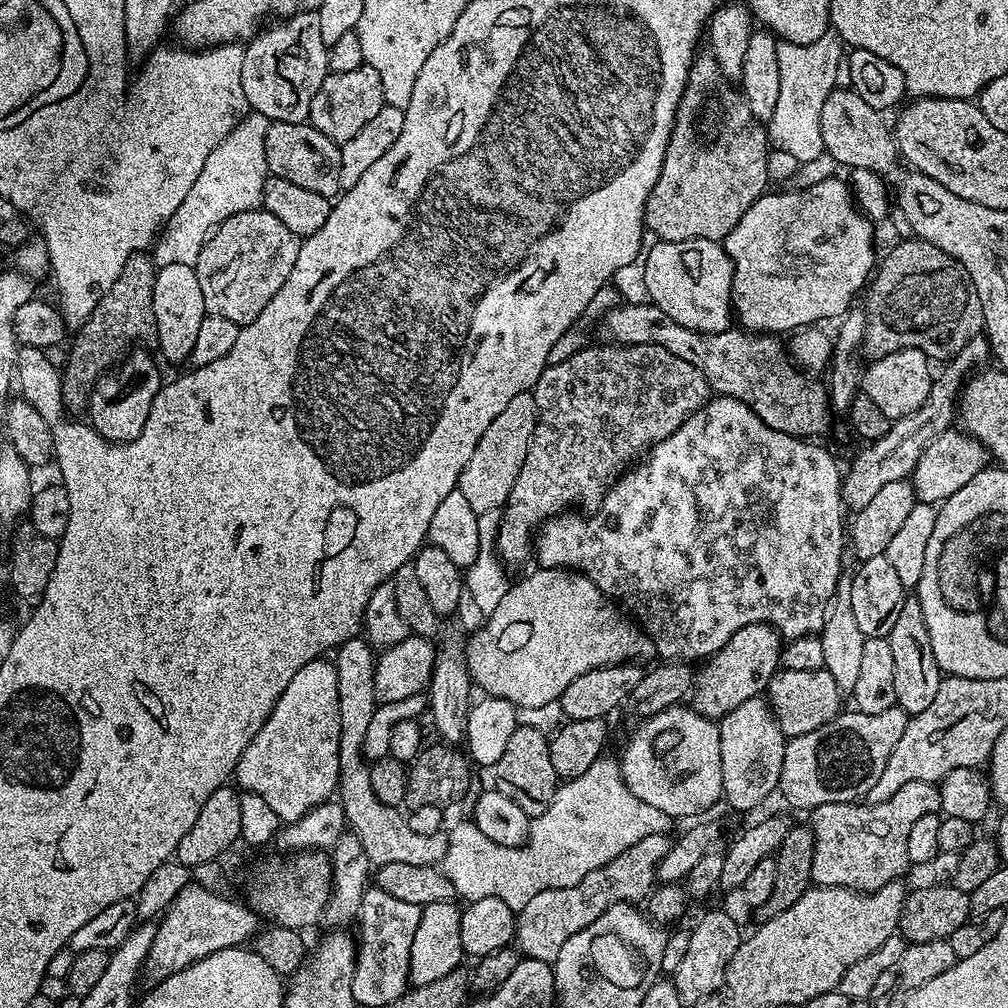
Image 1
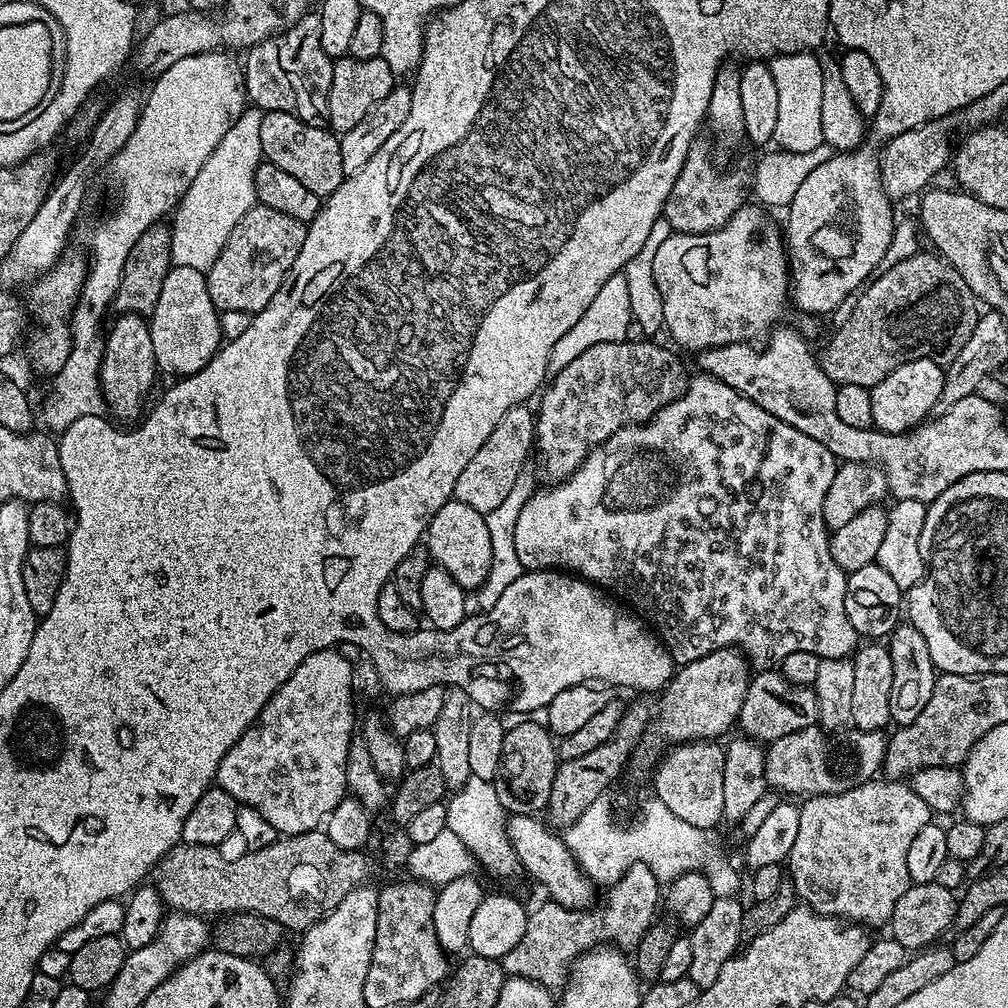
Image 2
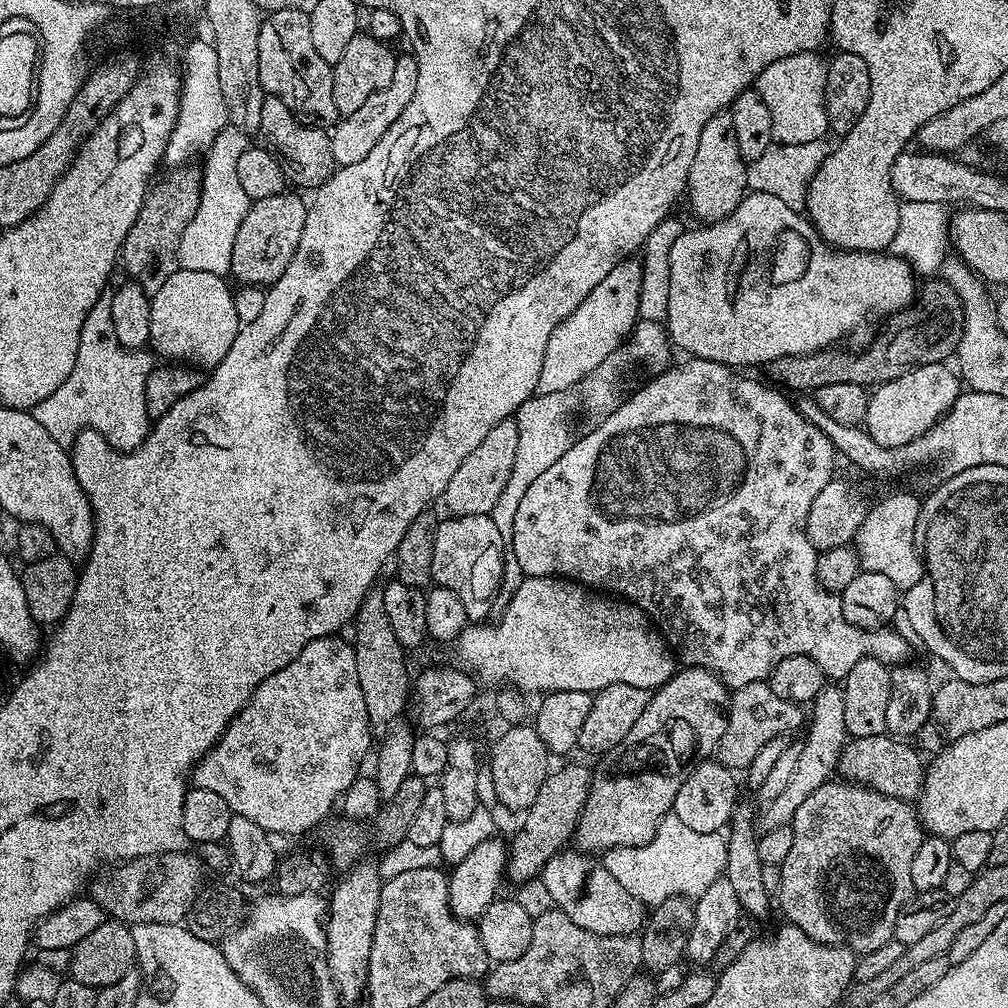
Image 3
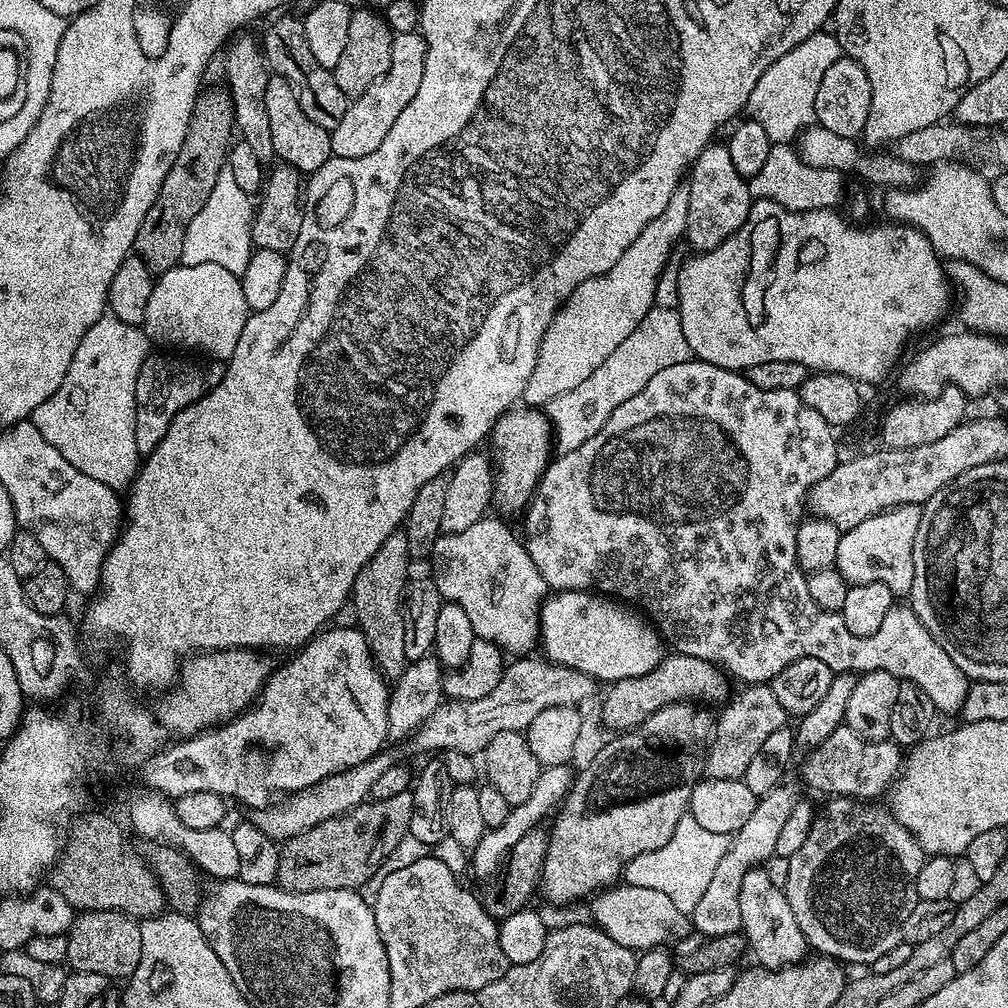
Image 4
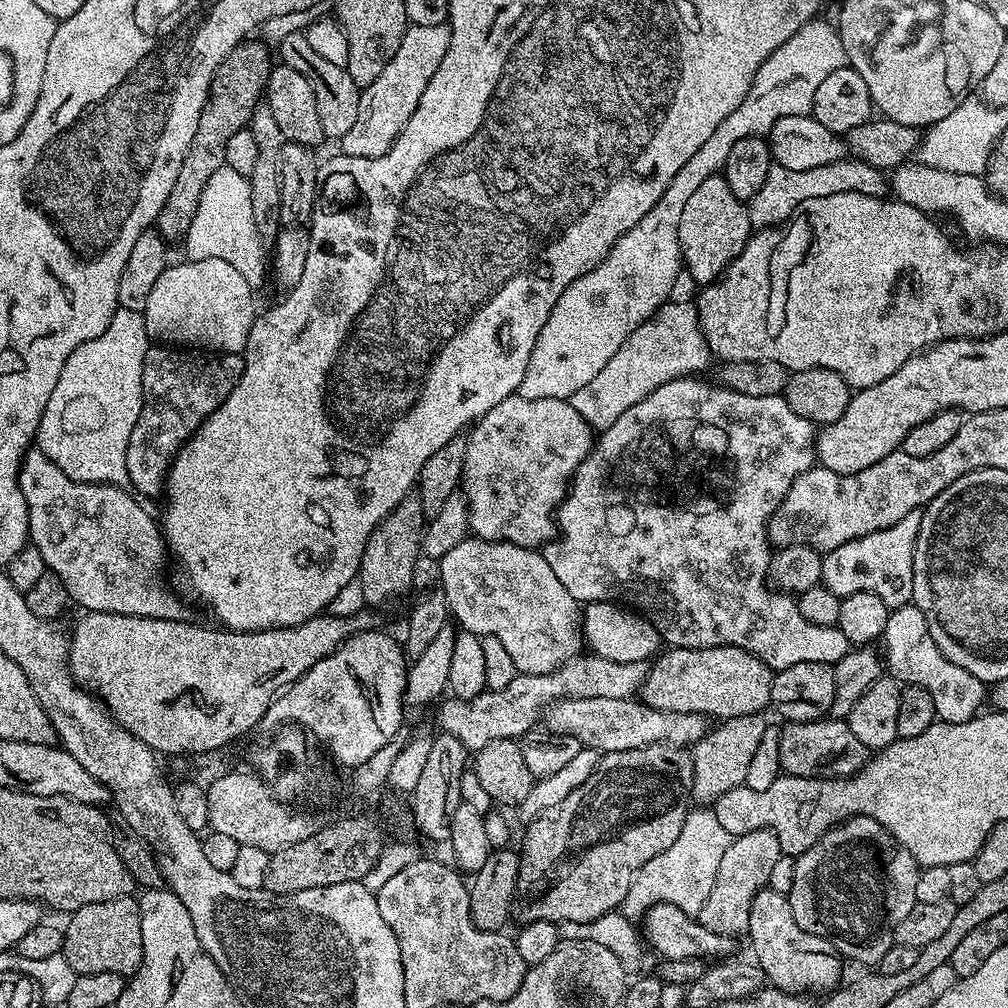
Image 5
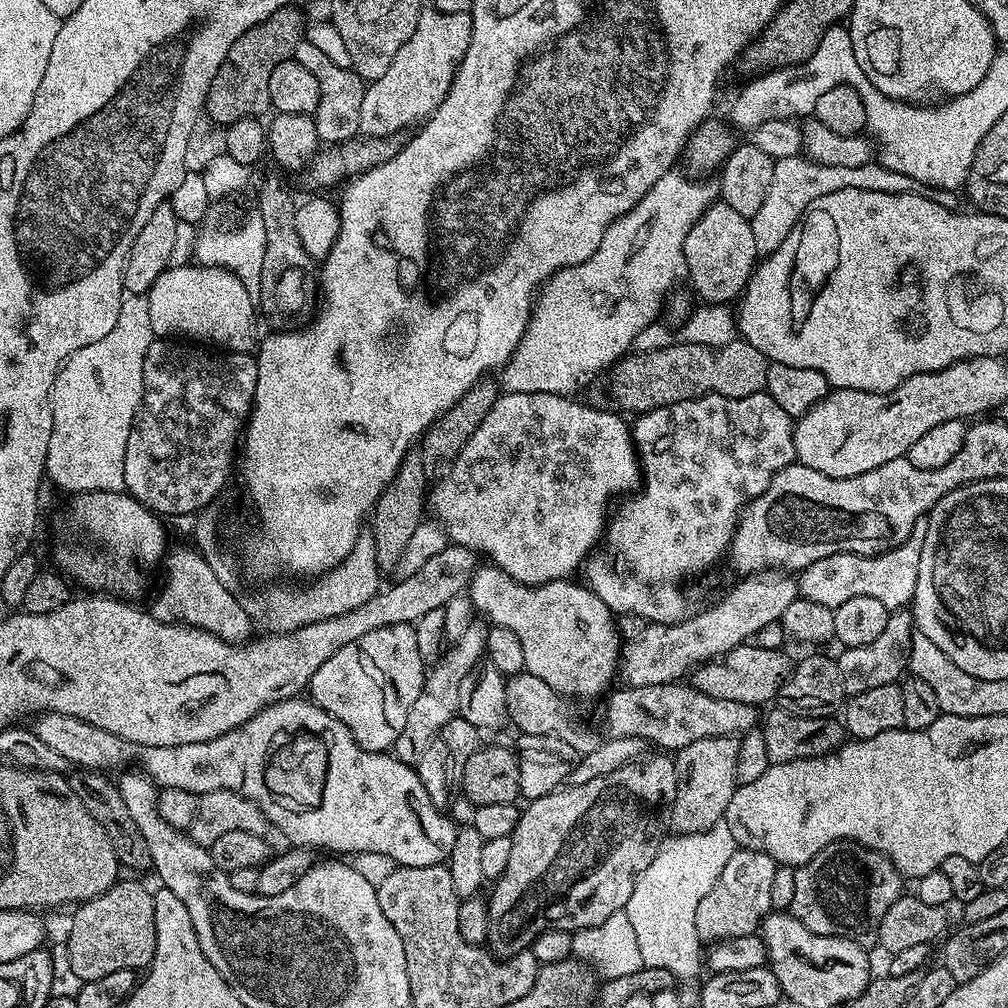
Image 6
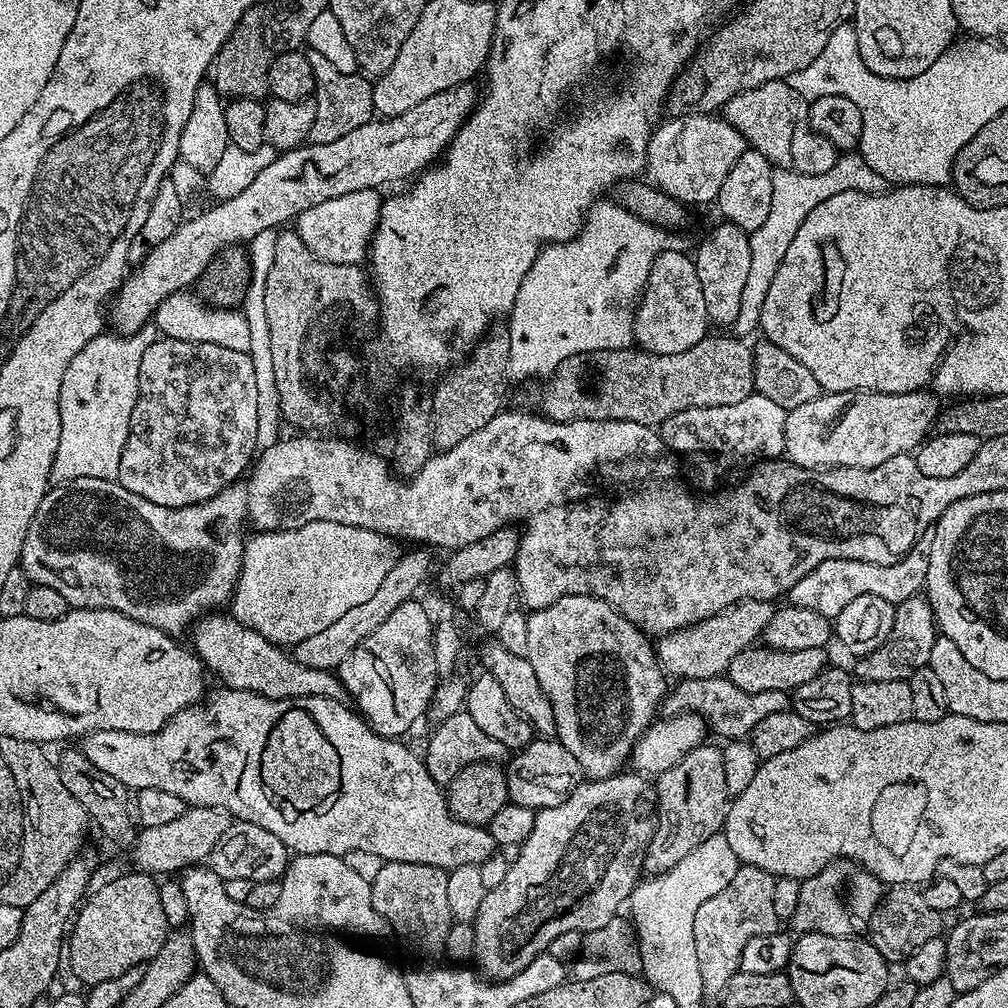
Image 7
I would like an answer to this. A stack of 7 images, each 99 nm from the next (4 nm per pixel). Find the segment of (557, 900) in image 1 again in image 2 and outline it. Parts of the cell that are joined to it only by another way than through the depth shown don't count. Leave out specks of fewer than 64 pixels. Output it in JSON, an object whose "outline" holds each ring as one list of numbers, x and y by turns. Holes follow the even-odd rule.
{"outline":[[635,864,607,892,608,897,601,908,567,908,555,902,547,902,541,908,533,907,528,913,522,942,503,958,505,973,533,980,549,990,560,990,568,983,568,970,581,952,611,944,624,950,635,949,653,920,657,919,656,907,659,909,662,904,661,885,646,864]]}

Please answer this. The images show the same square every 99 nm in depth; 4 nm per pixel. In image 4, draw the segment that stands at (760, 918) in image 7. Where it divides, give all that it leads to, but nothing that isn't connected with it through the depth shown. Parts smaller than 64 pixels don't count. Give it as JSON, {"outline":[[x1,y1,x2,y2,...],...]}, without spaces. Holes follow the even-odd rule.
{"outline":[[777,786,765,796,759,797,754,806,754,814,750,814,745,824,732,833,726,854,722,854,722,862,718,862,698,906,694,906,690,913,692,927,697,933,701,932,701,937,740,932,742,909,738,907,738,890,742,890,742,878,746,878,751,868,764,866,767,860,776,854,778,838,782,838,782,826,786,826,786,818,790,818,790,810,794,810,798,802,795,790,784,787]]}

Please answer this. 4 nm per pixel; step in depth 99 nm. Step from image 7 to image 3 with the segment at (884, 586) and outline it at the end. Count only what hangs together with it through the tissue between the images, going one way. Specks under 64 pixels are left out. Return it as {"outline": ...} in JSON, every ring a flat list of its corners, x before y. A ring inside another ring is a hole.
{"outline":[[896,492,885,500,873,503,858,530,854,547,860,556,863,571,886,574,897,590,914,587,924,575,922,557,916,542,916,527,920,513,921,497,912,492]]}

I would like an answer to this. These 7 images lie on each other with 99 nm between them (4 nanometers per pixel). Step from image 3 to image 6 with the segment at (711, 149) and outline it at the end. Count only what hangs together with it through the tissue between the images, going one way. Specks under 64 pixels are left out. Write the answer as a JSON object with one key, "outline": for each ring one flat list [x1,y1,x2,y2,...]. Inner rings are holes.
{"outline":[[722,202,709,205,686,234,684,257,687,283,692,283,691,291,696,291,705,305,727,305,732,302,728,300,735,301,748,287,748,280,758,263,751,219,738,214,738,210,730,210,730,206]]}

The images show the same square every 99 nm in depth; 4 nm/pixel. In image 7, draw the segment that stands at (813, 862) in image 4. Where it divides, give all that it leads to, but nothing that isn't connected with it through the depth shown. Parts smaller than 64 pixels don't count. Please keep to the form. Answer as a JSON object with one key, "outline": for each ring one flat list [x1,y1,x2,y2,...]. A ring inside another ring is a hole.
{"outline":[[854,860,828,861,818,874,802,881,798,894,798,908,790,921,797,933,817,932,827,936,851,936,860,938,867,933,872,915,886,888,873,872,867,872]]}

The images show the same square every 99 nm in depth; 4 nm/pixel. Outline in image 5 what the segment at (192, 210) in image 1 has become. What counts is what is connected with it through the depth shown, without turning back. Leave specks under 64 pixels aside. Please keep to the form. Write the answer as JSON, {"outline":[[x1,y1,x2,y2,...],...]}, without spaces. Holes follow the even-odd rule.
{"outline":[[227,166,214,170,210,182,206,182,206,190,202,190,202,198,198,198,198,210,194,210,194,218,190,222,190,230,184,235,182,247,183,255,190,260,222,258,222,262,230,262,230,266,246,278,252,289,260,290,264,284,266,244,258,234,258,226,254,226,247,176]]}

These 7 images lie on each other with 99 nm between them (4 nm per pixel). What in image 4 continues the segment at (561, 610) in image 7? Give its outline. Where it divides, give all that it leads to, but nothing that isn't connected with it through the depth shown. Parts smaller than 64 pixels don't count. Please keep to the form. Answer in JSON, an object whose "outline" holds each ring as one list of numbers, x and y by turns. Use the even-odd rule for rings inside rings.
{"outline":[[485,518,474,522,474,526,457,532,445,532,440,535,432,547,430,557,432,572,430,579,438,586,441,597,447,603,462,606,462,611,470,617,470,626,481,640,489,640,505,653,520,658,538,644,538,613,546,596,546,585,538,566,524,548,523,539,518,538,500,520]]}

